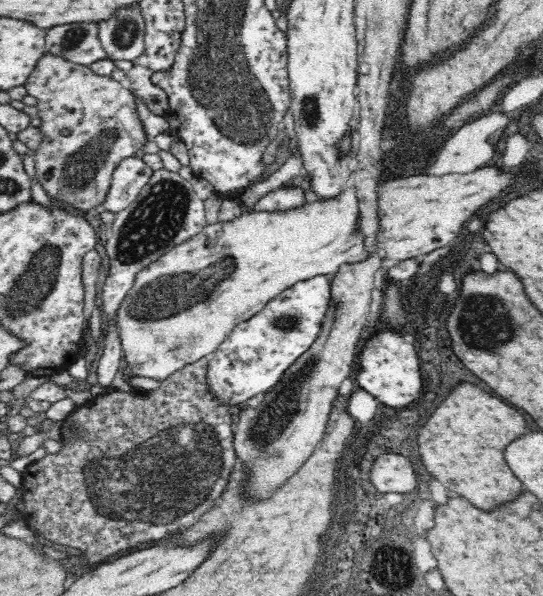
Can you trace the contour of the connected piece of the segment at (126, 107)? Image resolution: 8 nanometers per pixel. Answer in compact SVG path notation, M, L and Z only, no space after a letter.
M45 52L37 67L25 83L27 93L37 99L35 109L41 119L38 126L43 134L41 145L34 151L37 181L45 193L55 201L65 201L75 209L89 210L104 201L104 195L111 185L112 173L119 161L131 157L147 143L143 125L137 117L134 94L121 83L109 76L97 75L90 66L73 63L64 57Z

